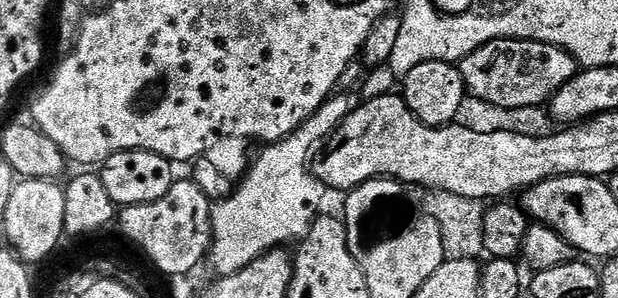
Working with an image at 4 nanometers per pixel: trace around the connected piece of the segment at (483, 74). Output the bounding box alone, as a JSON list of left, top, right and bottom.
[458,39,578,109]

